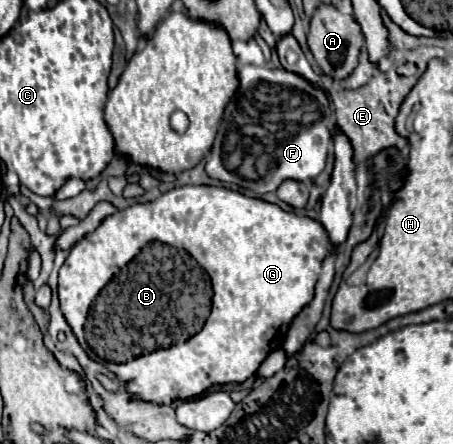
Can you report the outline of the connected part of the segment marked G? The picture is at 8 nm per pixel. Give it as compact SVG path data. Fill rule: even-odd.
M223 186L176 187L163 193L155 201L135 203L127 209L115 211L113 215L103 219L103 223L93 233L85 235L79 243L75 243L63 267L59 269L59 283L57 283L59 307L65 321L71 325L79 345L85 349L85 353L91 359L103 363L109 371L113 371L125 383L125 391L129 395L145 403L171 405L177 399L199 397L213 385L247 381L271 351L281 349L289 323L313 299L315 283L321 273L323 259L325 255L329 255L329 247L331 247L329 235L325 235L325 227L321 227L317 219L283 211L279 205L267 203L263 199L247 197L239 191L231 191ZM149 241L161 241L165 245L187 251L207 271L213 285L211 315L207 317L203 329L191 339L187 339L185 343L173 345L169 349L157 349L153 353L135 357L127 363L115 365L101 361L97 355L93 355L93 351L89 351L83 339L83 325L87 319L87 311L95 301L95 297L99 295L99 291L111 281L111 277L121 267L125 267Z

